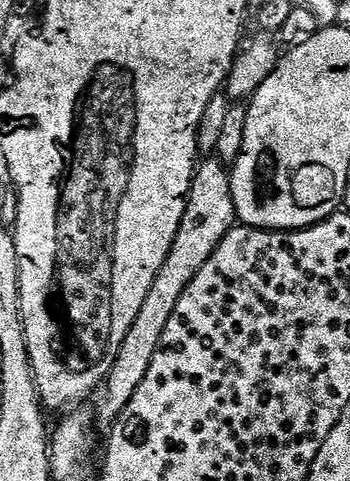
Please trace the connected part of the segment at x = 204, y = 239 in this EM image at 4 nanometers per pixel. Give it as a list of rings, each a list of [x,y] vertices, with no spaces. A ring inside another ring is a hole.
[[[209,156],[196,166],[186,211],[182,215],[178,235],[174,235],[174,247],[170,247],[170,255],[166,255],[166,263],[162,263],[162,271],[158,271],[154,287],[150,287],[142,308],[138,310],[138,319],[130,323],[130,331],[126,331],[126,339],[122,339],[118,359],[114,359],[114,367],[108,372],[108,379],[102,386],[99,394],[100,413],[98,409],[98,425],[101,430],[111,430],[130,399],[134,399],[134,391],[138,391],[142,379],[146,379],[146,371],[150,371],[150,363],[154,363],[154,351],[158,351],[158,343],[162,343],[166,323],[170,323],[174,316],[174,307],[178,307],[182,291],[186,291],[186,287],[194,283],[194,275],[198,275],[198,271],[206,267],[210,255],[218,251],[218,243],[222,243],[222,239],[226,239],[228,232],[236,228],[237,224],[229,166],[219,157]]]

